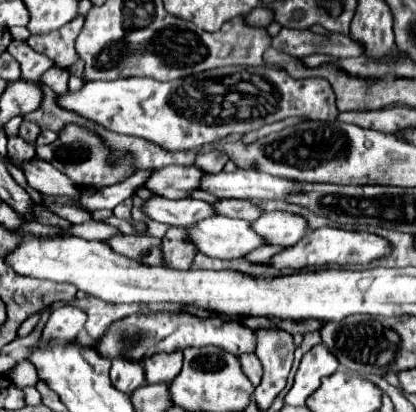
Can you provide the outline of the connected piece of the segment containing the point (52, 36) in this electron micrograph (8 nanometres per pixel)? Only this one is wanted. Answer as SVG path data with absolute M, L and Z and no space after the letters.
M75 17L73 21L69 21L67 25L63 25L61 29L53 31L53 33L29 37L27 43L35 51L47 55L55 67L67 69L71 63L75 63L79 59L79 55L75 51L75 39L77 39L81 27L83 27L83 17Z

